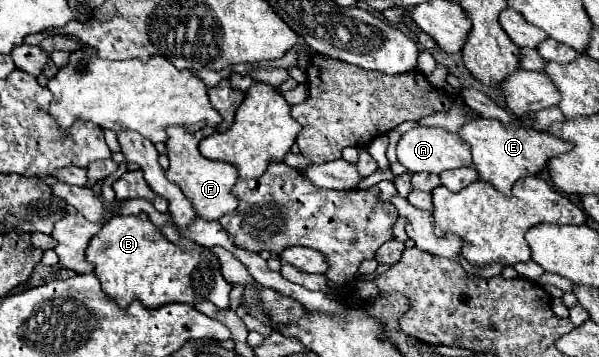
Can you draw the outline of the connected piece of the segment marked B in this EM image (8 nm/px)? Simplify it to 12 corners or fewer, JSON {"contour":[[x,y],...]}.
{"contour":[[146,214],[90,240],[102,290],[128,308],[208,300],[232,286],[206,250],[182,252]]}

